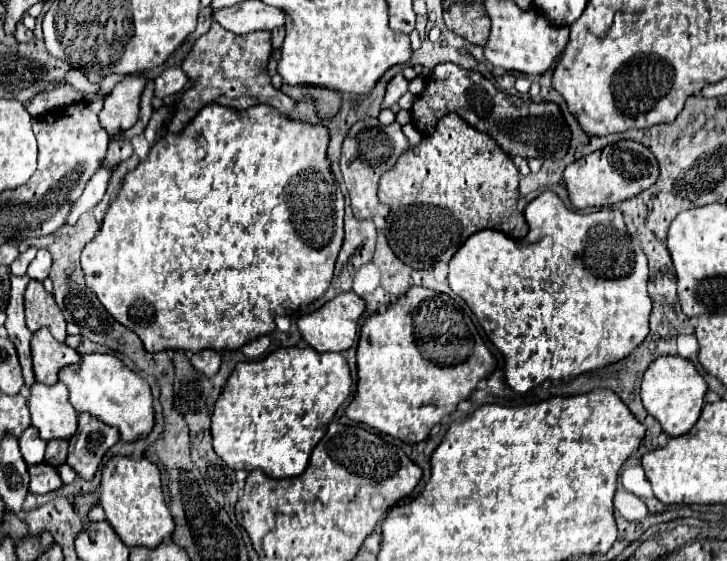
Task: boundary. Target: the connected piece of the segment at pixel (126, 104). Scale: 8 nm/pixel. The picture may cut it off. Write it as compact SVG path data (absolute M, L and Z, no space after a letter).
M129 75L115 85L99 113L101 125L107 129L109 135L115 135L135 125L135 121L139 119L141 93L147 83L149 79L145 75Z

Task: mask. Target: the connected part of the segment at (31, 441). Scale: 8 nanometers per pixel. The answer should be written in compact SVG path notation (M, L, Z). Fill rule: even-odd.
M29 427L29 429L25 429L23 435L19 437L19 447L21 447L21 455L23 455L25 463L27 463L27 465L37 465L37 463L43 461L47 443L39 437L37 429Z

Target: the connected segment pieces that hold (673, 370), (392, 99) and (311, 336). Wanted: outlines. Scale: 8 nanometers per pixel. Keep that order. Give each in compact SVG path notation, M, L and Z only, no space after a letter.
M661 355L651 361L641 381L641 399L645 409L661 423L669 437L679 437L691 429L703 409L703 397L707 393L705 379L697 373L689 359L679 355Z
M399 73L395 75L389 85L387 85L387 91L385 91L385 99L383 99L383 107L391 107L399 101L399 97L407 91L407 79Z
M349 291L327 301L323 307L299 317L297 327L305 343L315 351L347 351L357 337L357 323L363 311L365 311L365 301L353 291Z

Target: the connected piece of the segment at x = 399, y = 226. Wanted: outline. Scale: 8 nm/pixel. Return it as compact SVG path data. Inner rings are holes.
M457 113L441 117L435 131L419 141L419 145L409 147L401 153L397 163L381 175L379 181L379 201L389 206L387 215L387 241L393 253L413 269L429 269L435 263L449 263L455 251L477 231L477 229L497 229L511 239L521 239L527 235L527 223L521 211L517 211L519 199L519 171L511 157L487 135L471 125L467 125Z

